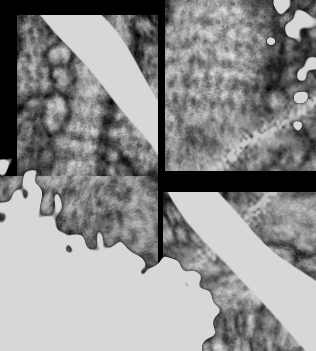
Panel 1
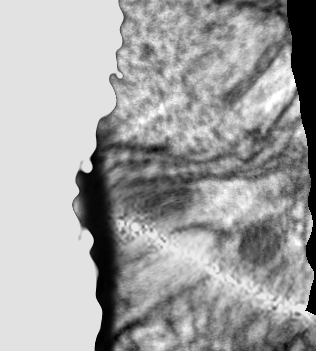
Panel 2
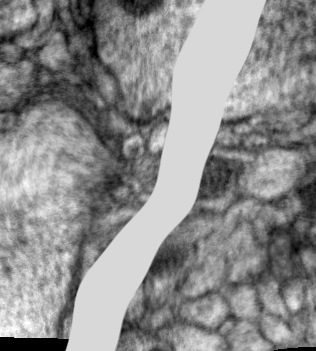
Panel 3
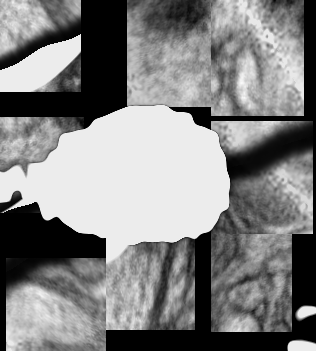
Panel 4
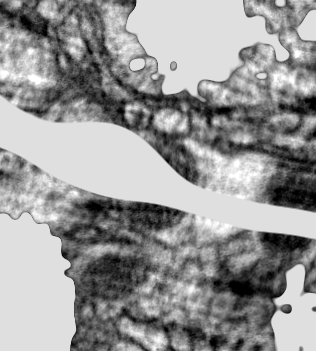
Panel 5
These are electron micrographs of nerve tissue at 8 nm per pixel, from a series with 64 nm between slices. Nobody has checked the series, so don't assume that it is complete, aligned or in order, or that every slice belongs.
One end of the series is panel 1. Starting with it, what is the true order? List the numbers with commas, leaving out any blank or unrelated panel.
1, 2, 4, 3, 5

